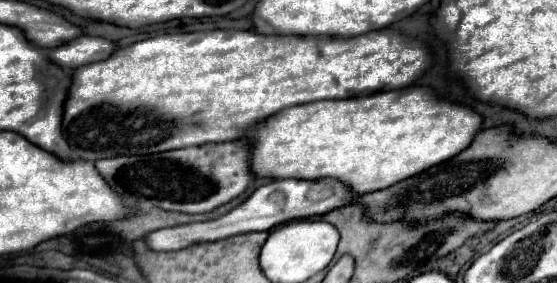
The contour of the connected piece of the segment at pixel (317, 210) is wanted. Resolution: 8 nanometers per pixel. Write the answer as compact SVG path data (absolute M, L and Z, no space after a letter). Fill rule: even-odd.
M274 180L264 186L260 186L250 198L246 198L242 204L238 204L234 210L228 214L210 220L210 222L196 222L196 224L184 224L184 226L174 226L174 228L162 228L154 230L144 236L144 242L156 250L156 252L168 252L168 250L180 250L196 242L210 242L210 240L220 240L228 236L236 236L240 232L256 232L256 230L270 230L272 226L296 220L296 218L308 218L314 214L326 214L338 206L344 206L350 202L354 194L346 190L342 182L336 180L316 180L316 182L306 182L306 180Z

